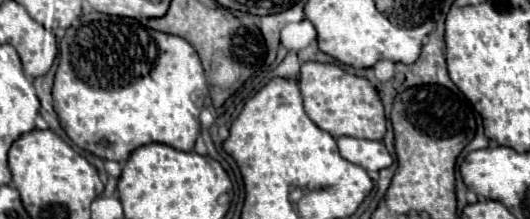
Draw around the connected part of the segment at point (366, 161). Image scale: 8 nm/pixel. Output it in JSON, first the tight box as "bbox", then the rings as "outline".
{"bbox":[337,137,393,171],"outline":[[[339,137],[337,145],[339,145],[339,153],[343,159],[347,159],[367,171],[381,171],[393,163],[387,147],[381,141]]]}

